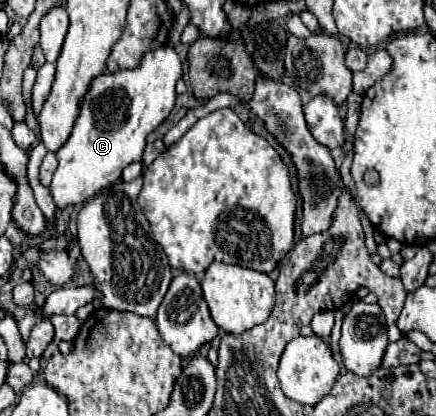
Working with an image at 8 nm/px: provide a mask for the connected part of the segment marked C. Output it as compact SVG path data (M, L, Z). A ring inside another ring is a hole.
M159 46L143 54L137 68L111 74L103 72L91 80L87 94L79 102L79 116L73 132L57 150L59 166L49 186L57 208L93 198L99 190L115 184L125 166L141 162L145 138L165 122L175 108L175 84L181 74L183 68L177 52L171 46Z

